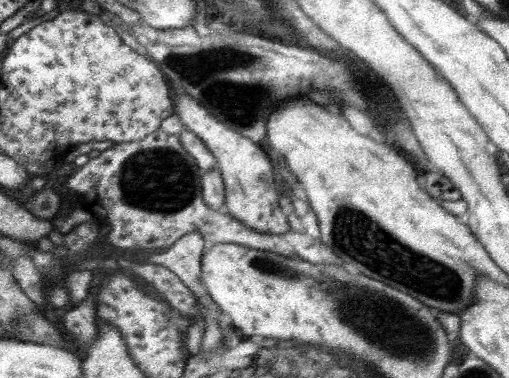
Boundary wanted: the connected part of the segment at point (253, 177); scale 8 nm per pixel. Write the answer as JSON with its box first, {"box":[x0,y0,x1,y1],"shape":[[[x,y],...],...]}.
{"box":[172,93,291,234],"shape":[[[172,93],[174,114],[183,126],[196,134],[211,151],[218,162],[221,178],[224,182],[225,206],[227,212],[249,228],[267,234],[285,234],[291,228],[287,216],[279,206],[278,177],[273,171],[271,160],[262,147],[239,132],[219,123],[212,111],[207,110],[198,100],[182,94]]]}

